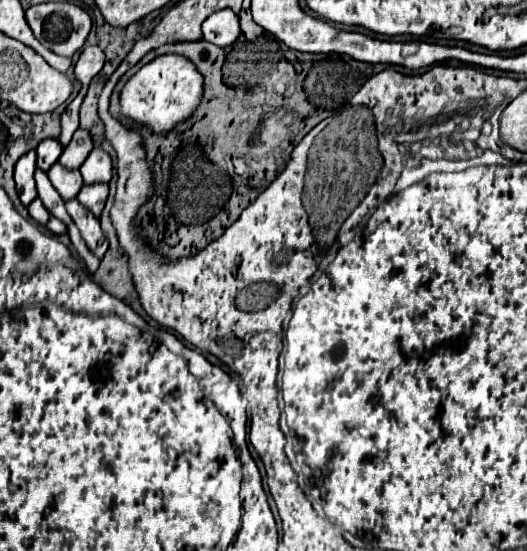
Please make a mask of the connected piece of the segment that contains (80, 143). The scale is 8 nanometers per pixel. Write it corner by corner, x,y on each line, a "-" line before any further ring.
79,128
73,134
69,146
63,150
63,154
59,158
59,164
65,166
67,170
79,170
91,150
93,150
93,142
91,142
89,132
83,130
83,128

